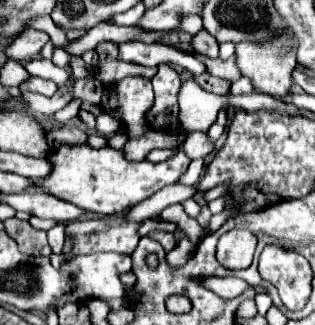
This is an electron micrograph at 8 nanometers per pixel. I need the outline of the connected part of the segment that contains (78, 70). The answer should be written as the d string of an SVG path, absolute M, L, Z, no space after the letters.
M81 58L70 59L70 70L75 79L88 78L88 66Z

